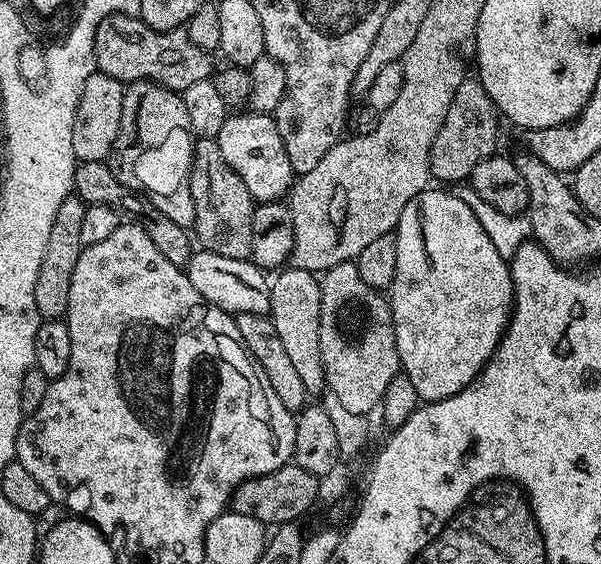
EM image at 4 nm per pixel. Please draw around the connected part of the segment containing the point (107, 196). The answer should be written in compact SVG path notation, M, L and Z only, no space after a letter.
M79 162L76 166L76 174L72 176L72 184L75 196L88 205L114 205L123 210L125 214L140 213L139 220L143 224L146 235L150 235L150 239L154 239L154 247L158 247L158 251L162 251L162 255L166 255L166 259L170 259L170 263L181 267L187 266L188 260L192 258L194 252L194 241L189 230L183 225L174 223L174 219L167 212L159 213L151 205L151 203L153 204L151 200L140 202L136 198L139 196L133 190L127 189L105 162Z

